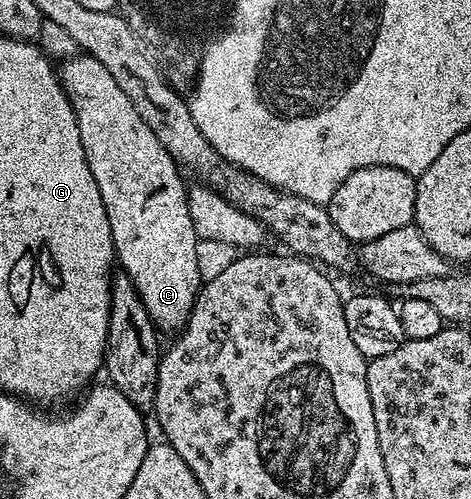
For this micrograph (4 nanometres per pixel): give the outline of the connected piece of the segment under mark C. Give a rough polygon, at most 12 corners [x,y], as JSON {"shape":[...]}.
{"shape":[[96,58],[62,89],[155,328],[204,283],[188,184]]}

